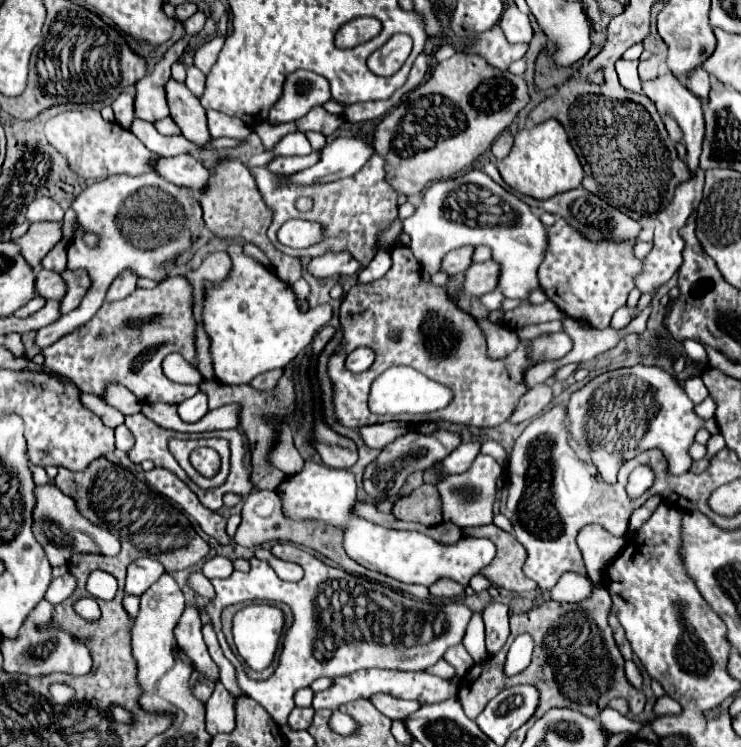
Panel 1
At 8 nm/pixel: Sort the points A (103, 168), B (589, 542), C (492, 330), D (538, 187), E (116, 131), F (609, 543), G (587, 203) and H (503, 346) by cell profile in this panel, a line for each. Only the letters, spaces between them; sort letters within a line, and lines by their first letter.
A E
B F
C H
D
G

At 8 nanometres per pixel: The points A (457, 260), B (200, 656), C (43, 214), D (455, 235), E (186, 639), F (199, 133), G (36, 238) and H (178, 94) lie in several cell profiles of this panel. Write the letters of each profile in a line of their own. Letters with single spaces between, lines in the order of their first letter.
A
B E
C
D
F H
G

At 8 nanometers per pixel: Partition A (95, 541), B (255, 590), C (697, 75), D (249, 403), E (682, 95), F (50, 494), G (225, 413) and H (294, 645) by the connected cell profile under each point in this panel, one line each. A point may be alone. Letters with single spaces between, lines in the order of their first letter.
A F
B H
C
D
E
G

